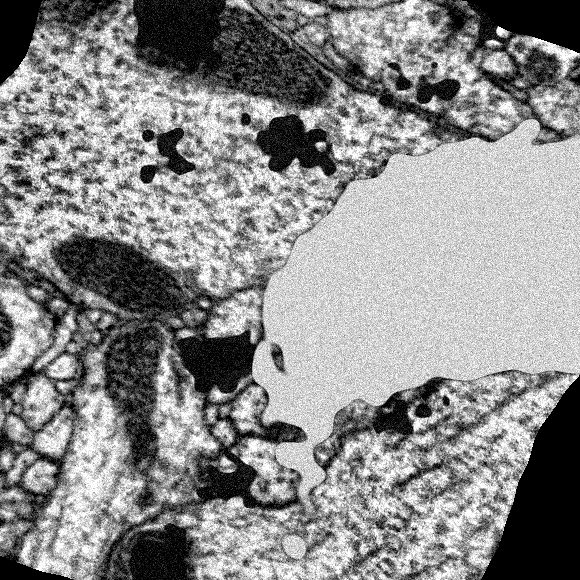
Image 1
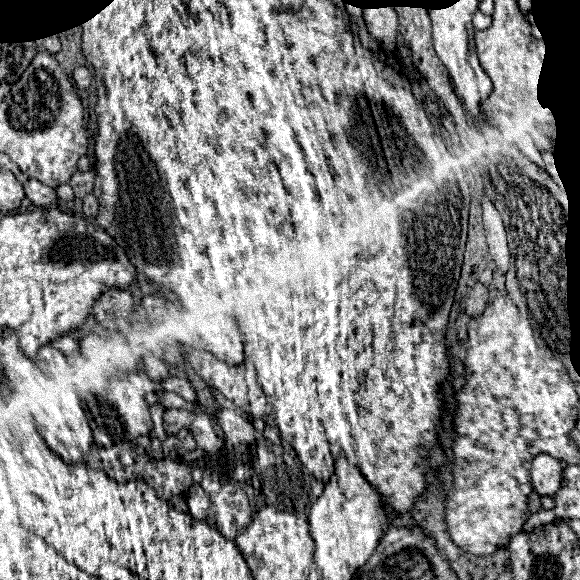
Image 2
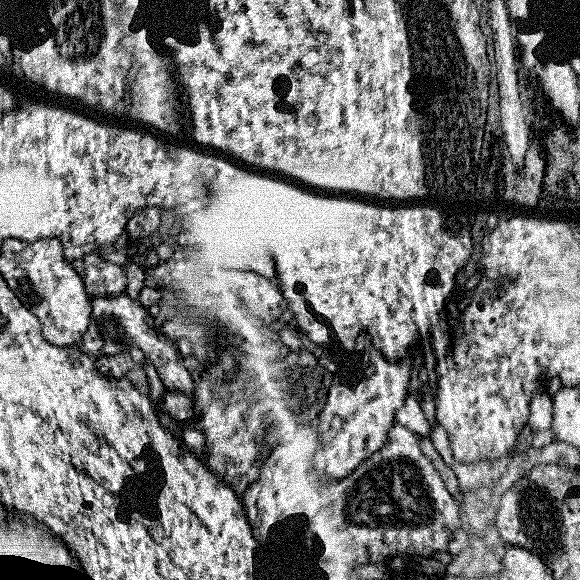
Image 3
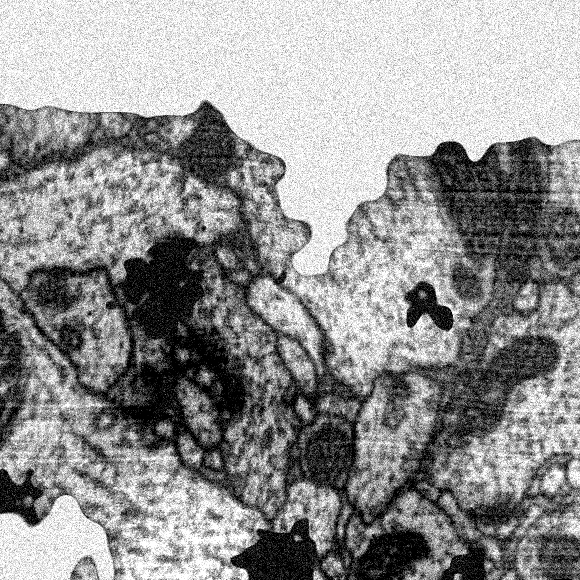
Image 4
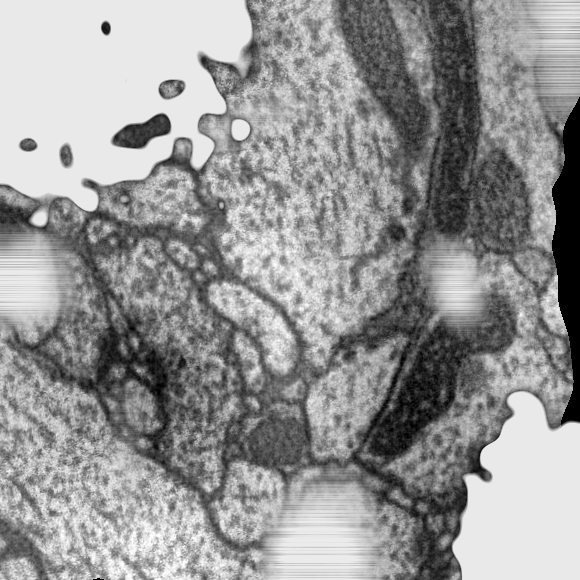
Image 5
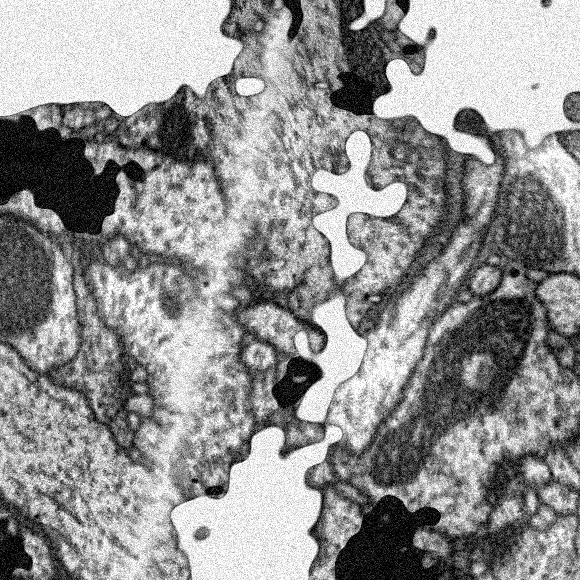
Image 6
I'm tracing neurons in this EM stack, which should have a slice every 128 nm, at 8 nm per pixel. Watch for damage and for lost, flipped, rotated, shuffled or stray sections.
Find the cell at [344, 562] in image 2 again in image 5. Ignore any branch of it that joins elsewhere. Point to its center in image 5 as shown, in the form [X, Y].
[341, 405]

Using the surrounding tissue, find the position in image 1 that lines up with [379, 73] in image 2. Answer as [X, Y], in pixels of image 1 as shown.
[112, 16]

